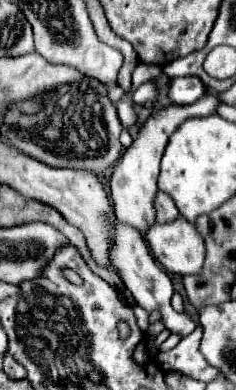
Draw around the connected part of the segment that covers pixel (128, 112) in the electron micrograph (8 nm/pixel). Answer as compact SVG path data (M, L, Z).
M118 101L116 105L118 105L118 115L120 115L122 125L124 125L126 129L134 127L134 125L136 125L136 119L138 119L138 115L136 115L134 107L126 107L126 103L124 103L124 101Z

